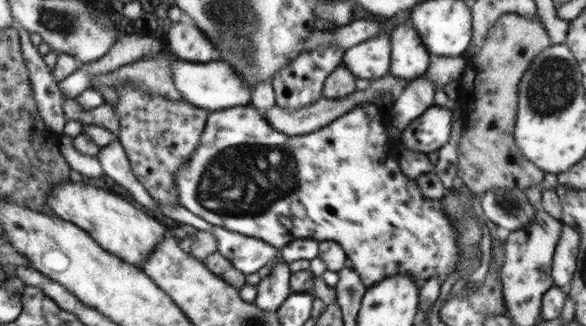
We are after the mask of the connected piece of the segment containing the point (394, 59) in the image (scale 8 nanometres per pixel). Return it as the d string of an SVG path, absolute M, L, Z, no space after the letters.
M405 22L395 27L390 33L390 39L390 73L405 81L422 76L429 67L431 55L419 33Z

